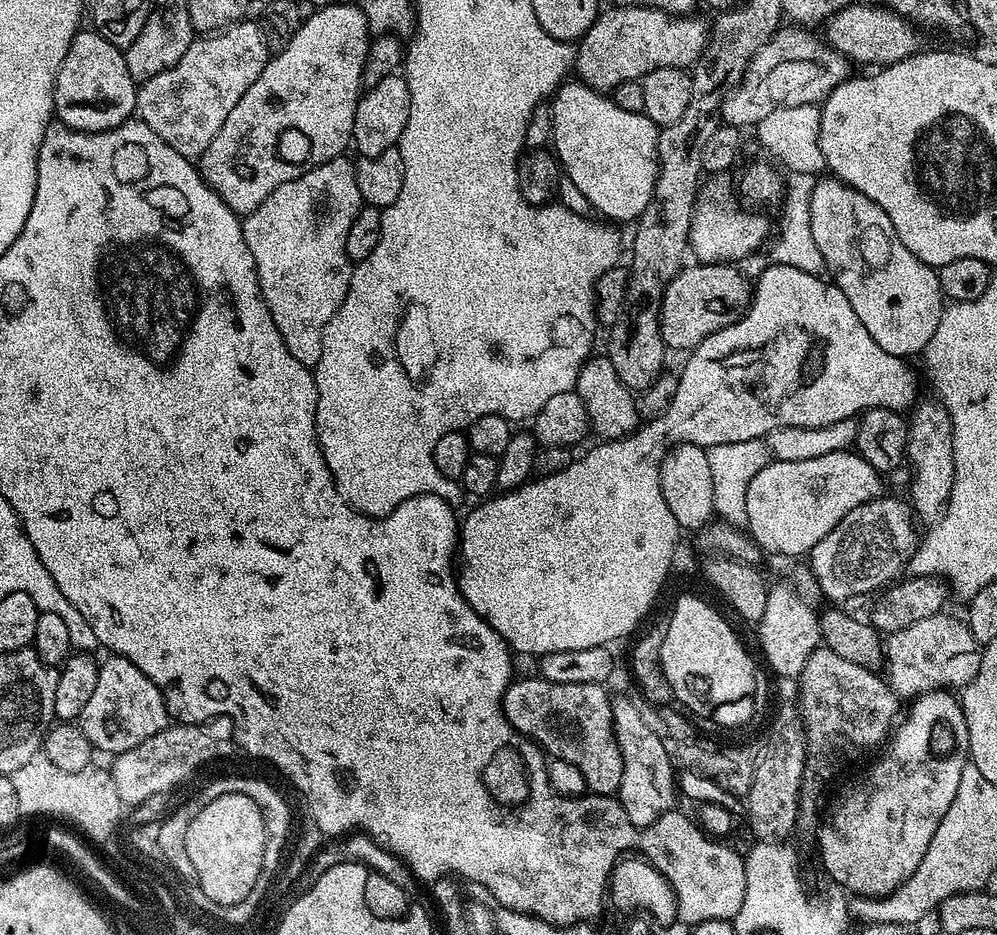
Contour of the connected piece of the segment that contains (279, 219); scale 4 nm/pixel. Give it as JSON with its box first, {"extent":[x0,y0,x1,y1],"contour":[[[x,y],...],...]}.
{"extent":[242,158,361,370],"contour":[[[337,158],[311,168],[290,182],[282,182],[262,206],[247,213],[242,220],[244,241],[250,246],[250,254],[254,254],[260,295],[270,310],[274,326],[278,326],[278,334],[282,334],[288,353],[310,370],[315,369],[322,358],[322,334],[348,293],[354,264],[346,254],[346,234],[350,234],[350,222],[360,213],[361,207],[353,161]]]}

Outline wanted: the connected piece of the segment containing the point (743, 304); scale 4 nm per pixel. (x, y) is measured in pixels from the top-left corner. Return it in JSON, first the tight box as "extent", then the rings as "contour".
{"extent":[660,262,754,354],"contour":[[[696,262],[693,265],[693,268],[681,267],[680,273],[670,282],[670,286],[664,288],[664,297],[660,307],[660,333],[664,339],[664,347],[668,350],[677,348],[681,354],[691,352],[706,338],[710,338],[710,334],[714,334],[740,319],[748,311],[754,287],[753,281],[739,267],[733,266],[731,263]]]}

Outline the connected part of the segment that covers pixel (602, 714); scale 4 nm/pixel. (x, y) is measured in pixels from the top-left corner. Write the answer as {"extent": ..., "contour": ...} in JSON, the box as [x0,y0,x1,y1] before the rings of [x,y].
{"extent":[504,678,622,797],"contour":[[[539,678],[537,680],[522,680],[517,679],[515,682],[509,684],[508,688],[504,692],[504,717],[512,723],[521,734],[528,737],[530,740],[536,741],[540,745],[541,749],[549,757],[552,756],[556,760],[561,760],[564,764],[569,764],[570,767],[576,768],[578,775],[584,779],[584,784],[589,793],[597,796],[611,796],[615,797],[620,791],[620,783],[622,782],[622,754],[618,750],[618,742],[614,738],[614,730],[612,729],[612,700],[610,695],[608,696],[609,689],[603,684],[563,684],[562,682],[550,682],[549,680]]]}

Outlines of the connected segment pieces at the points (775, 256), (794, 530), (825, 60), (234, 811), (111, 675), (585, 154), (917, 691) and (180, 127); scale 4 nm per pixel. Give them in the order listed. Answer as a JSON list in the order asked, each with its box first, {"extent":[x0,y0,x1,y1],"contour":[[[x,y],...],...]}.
[{"extent":[741,171,825,277],"contour":[[[802,171],[788,172],[785,175],[785,191],[780,208],[784,212],[784,226],[778,238],[776,240],[774,238],[769,243],[765,253],[759,252],[741,261],[741,269],[749,277],[760,276],[767,267],[773,264],[788,265],[812,275],[819,275],[825,269],[824,259],[818,246],[815,245],[814,234],[810,229],[810,195],[813,193],[817,179],[817,175],[804,174]]]},{"extent":[746,450,881,556],"contour":[[[845,450],[834,454],[822,454],[822,458],[806,458],[806,462],[782,462],[772,460],[750,482],[746,490],[746,525],[753,540],[765,553],[777,552],[780,556],[804,556],[822,538],[858,506],[877,499],[881,495],[881,473],[870,467],[855,451]]]},{"extent":[720,27,850,129],"contour":[[[781,27],[780,31],[772,35],[770,42],[766,42],[766,46],[762,46],[762,50],[758,50],[758,54],[754,54],[754,58],[748,63],[748,69],[744,77],[741,78],[740,84],[733,92],[729,92],[725,96],[724,103],[720,106],[720,116],[723,123],[743,129],[744,124],[755,126],[760,123],[762,118],[766,118],[766,114],[779,108],[802,106],[803,104],[819,105],[837,86],[849,79],[850,61],[841,52],[834,51],[817,33],[816,37],[814,33],[807,32],[807,27],[790,27],[794,28]]]},{"extent":[188,794,266,907],"contour":[[[237,794],[216,800],[216,804],[192,824],[192,832],[188,832],[188,852],[192,852],[198,869],[196,880],[203,899],[215,907],[232,907],[242,902],[258,882],[266,841],[262,813],[252,797]]]},{"extent":[78,654,170,754],"contour":[[[115,654],[107,658],[109,660],[105,664],[99,665],[98,686],[94,686],[94,695],[82,709],[78,726],[92,743],[93,749],[100,751],[101,748],[104,752],[119,754],[169,727],[170,717],[158,686],[154,686],[154,682],[150,682],[150,678],[146,678],[134,662]]]},{"extent":[550,82,658,222],"contour":[[[569,82],[561,83],[550,100],[550,111],[552,114],[551,151],[554,153],[556,159],[559,160],[562,172],[568,175],[571,181],[574,182],[574,185],[578,186],[582,194],[586,196],[589,209],[595,210],[595,208],[597,208],[597,210],[604,215],[601,217],[608,222],[617,222],[616,220],[635,221],[644,213],[646,206],[652,201],[656,191],[656,169],[658,167],[656,162],[656,133],[658,131],[658,126],[650,117],[645,116],[643,112],[622,110],[622,106],[618,106],[613,102],[611,95],[597,92],[595,88],[589,87],[588,84],[583,82],[575,82],[576,84],[568,83]]]},{"extent":[882,615,981,698],"contour":[[[948,615],[921,618],[914,622],[914,626],[906,626],[906,630],[887,633],[883,641],[882,672],[897,697],[915,698],[926,692],[963,690],[978,675],[981,645],[973,638],[961,617],[959,620]]]},{"extent":[136,19,270,158],"contour":[[[241,19],[215,34],[201,35],[170,70],[143,81],[136,93],[136,112],[144,124],[178,154],[198,158],[214,134],[238,106],[238,98],[254,86],[268,64],[270,53],[259,23]]]}]

